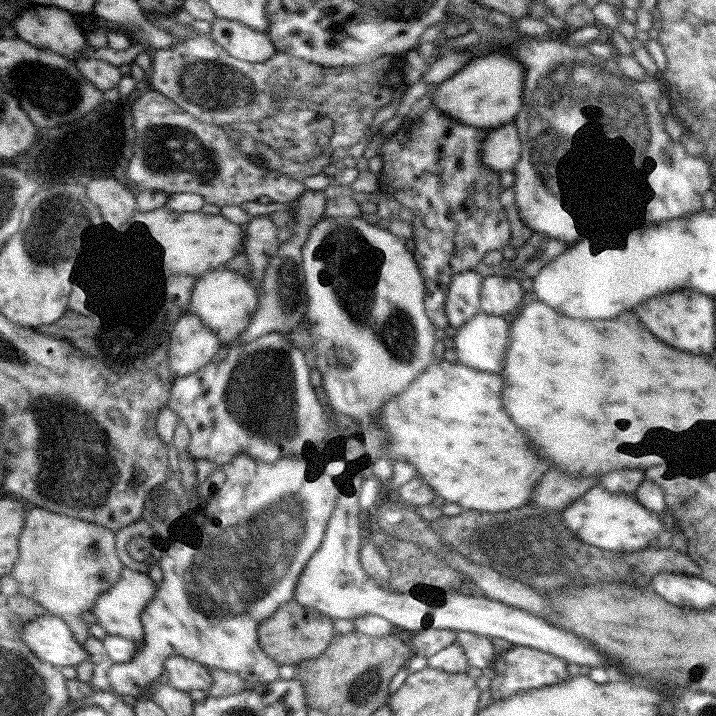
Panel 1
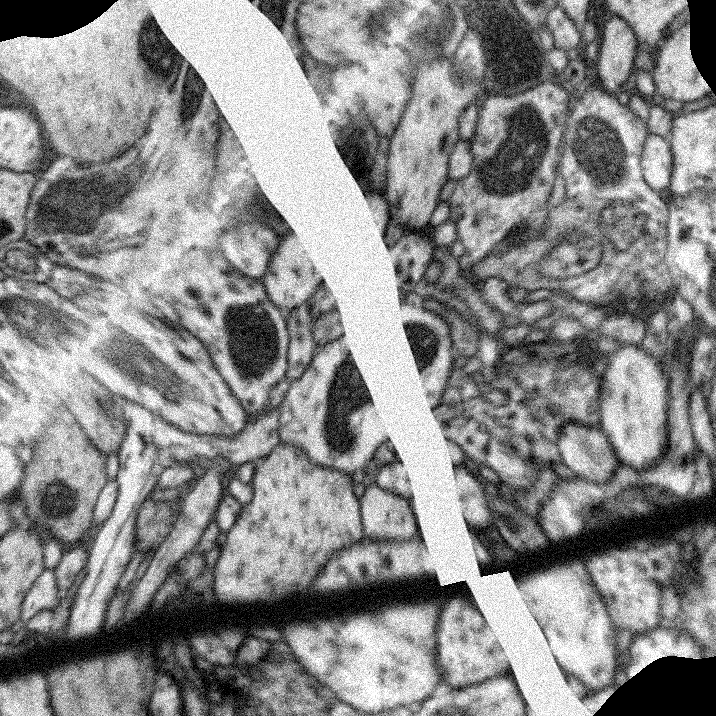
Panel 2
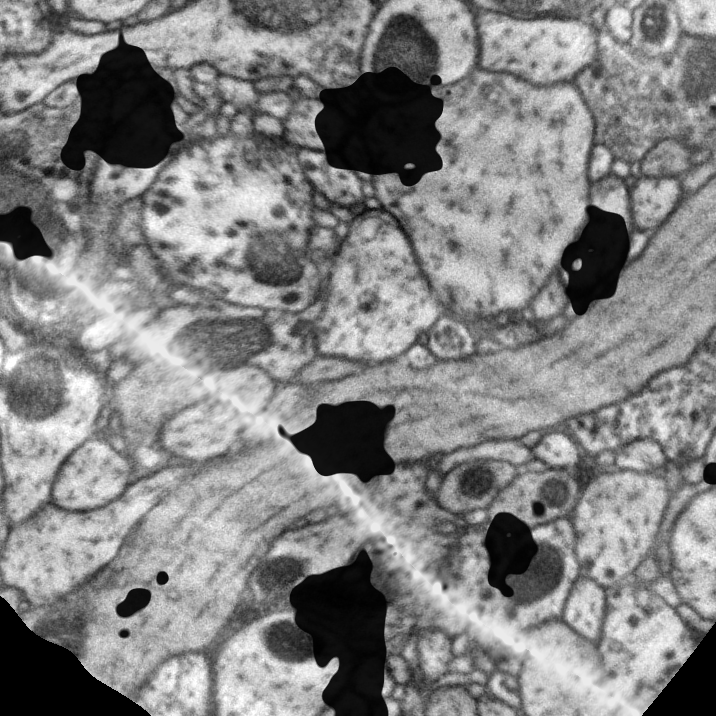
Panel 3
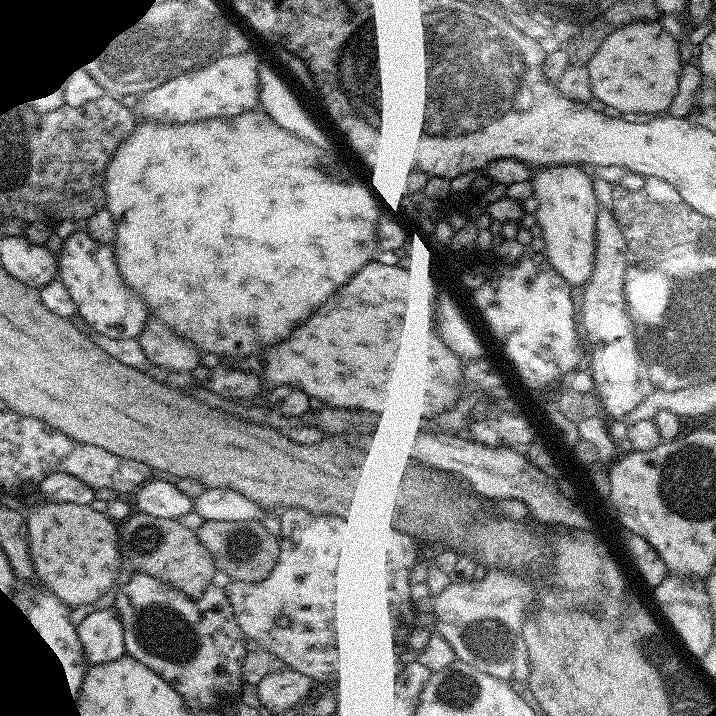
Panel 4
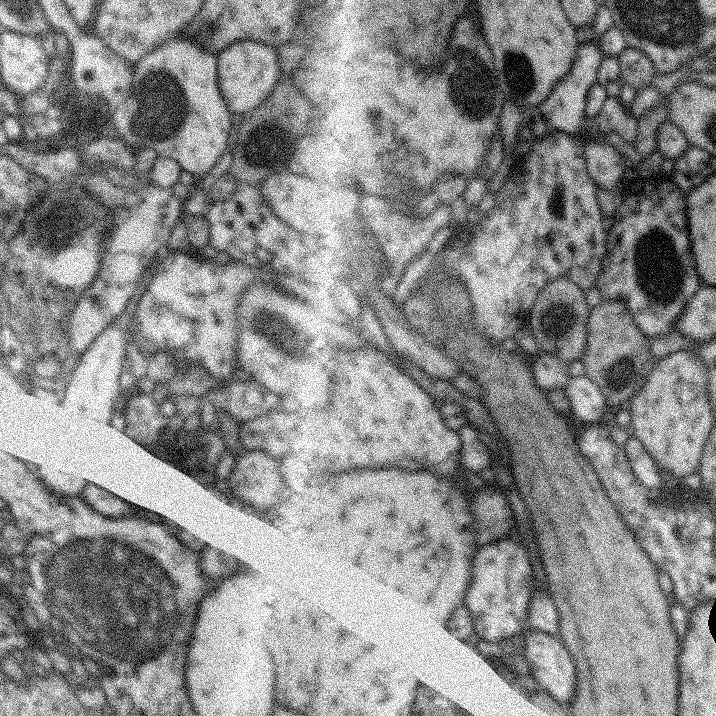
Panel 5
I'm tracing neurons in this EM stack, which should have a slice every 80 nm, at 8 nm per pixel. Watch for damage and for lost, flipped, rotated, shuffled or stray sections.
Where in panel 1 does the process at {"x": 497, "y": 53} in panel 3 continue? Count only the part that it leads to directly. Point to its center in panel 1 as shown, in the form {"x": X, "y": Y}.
{"x": 684, "y": 318}

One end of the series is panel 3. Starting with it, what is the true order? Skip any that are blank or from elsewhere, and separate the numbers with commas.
3, 4, 5, 2, 1

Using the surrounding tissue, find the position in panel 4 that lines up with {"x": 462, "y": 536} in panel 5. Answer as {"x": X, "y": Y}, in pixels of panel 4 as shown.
{"x": 170, "y": 303}

